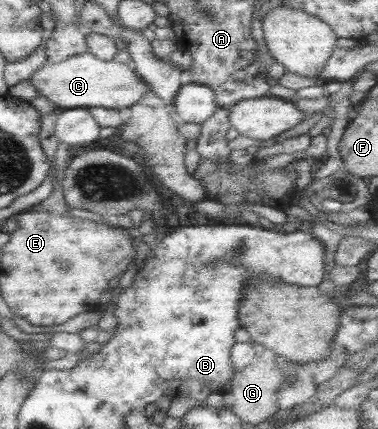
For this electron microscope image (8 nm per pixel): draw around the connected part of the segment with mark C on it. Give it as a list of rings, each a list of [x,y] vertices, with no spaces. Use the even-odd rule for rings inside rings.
[[[88,52],[66,58],[52,64],[45,62],[28,78],[40,97],[47,98],[52,104],[64,109],[106,108],[112,110],[128,109],[140,102],[150,87],[142,83],[133,66],[120,62],[102,61]]]

